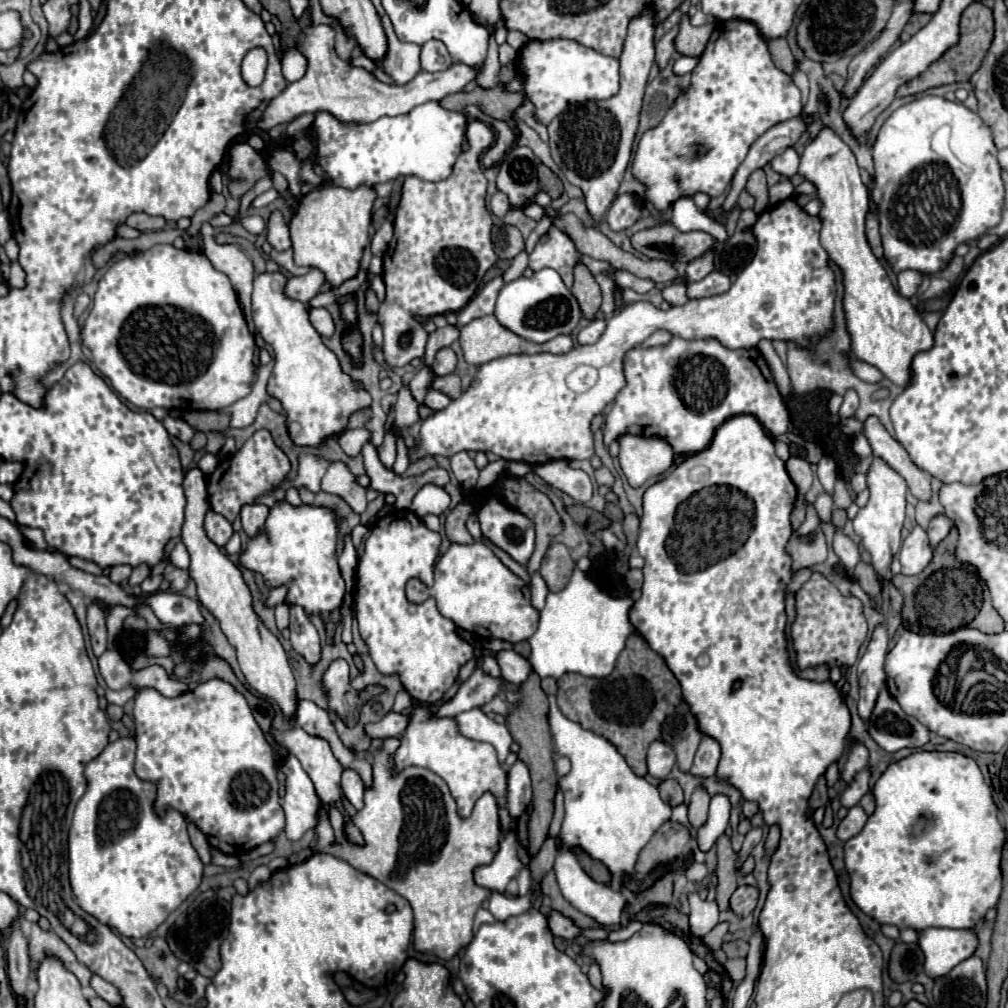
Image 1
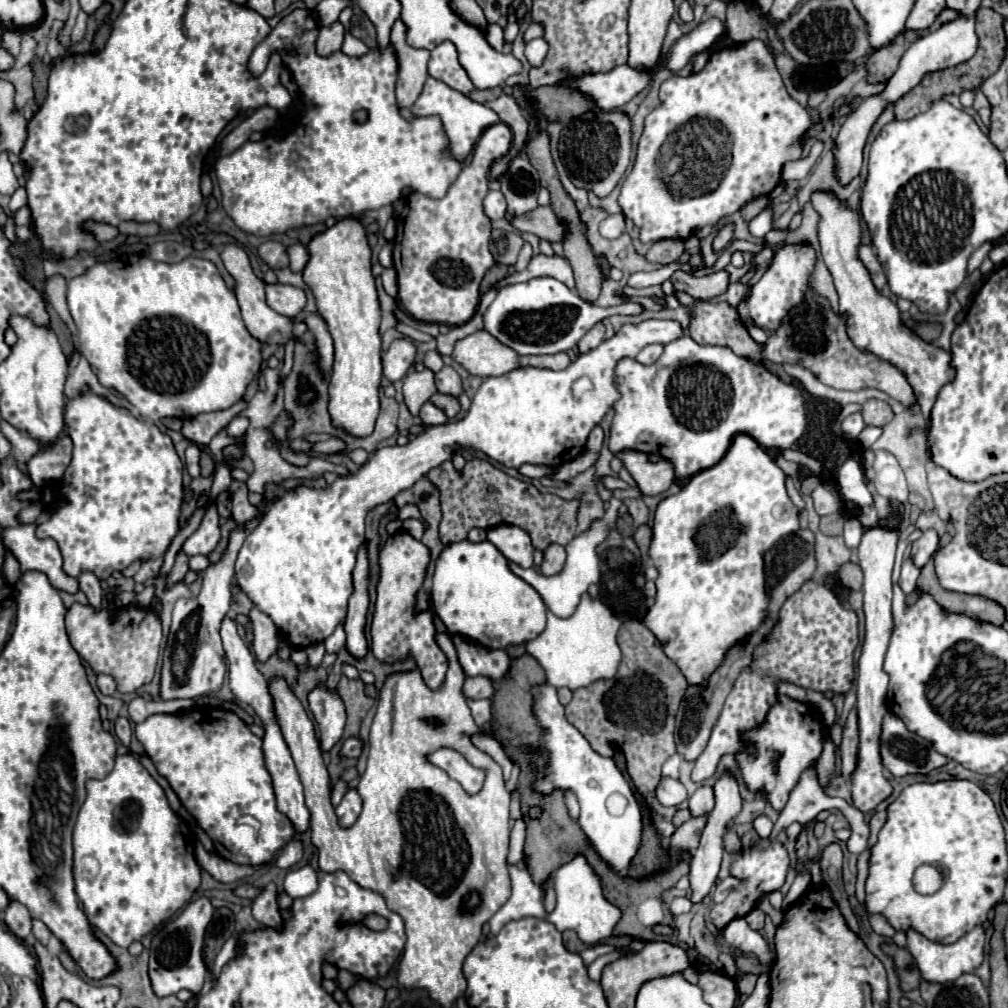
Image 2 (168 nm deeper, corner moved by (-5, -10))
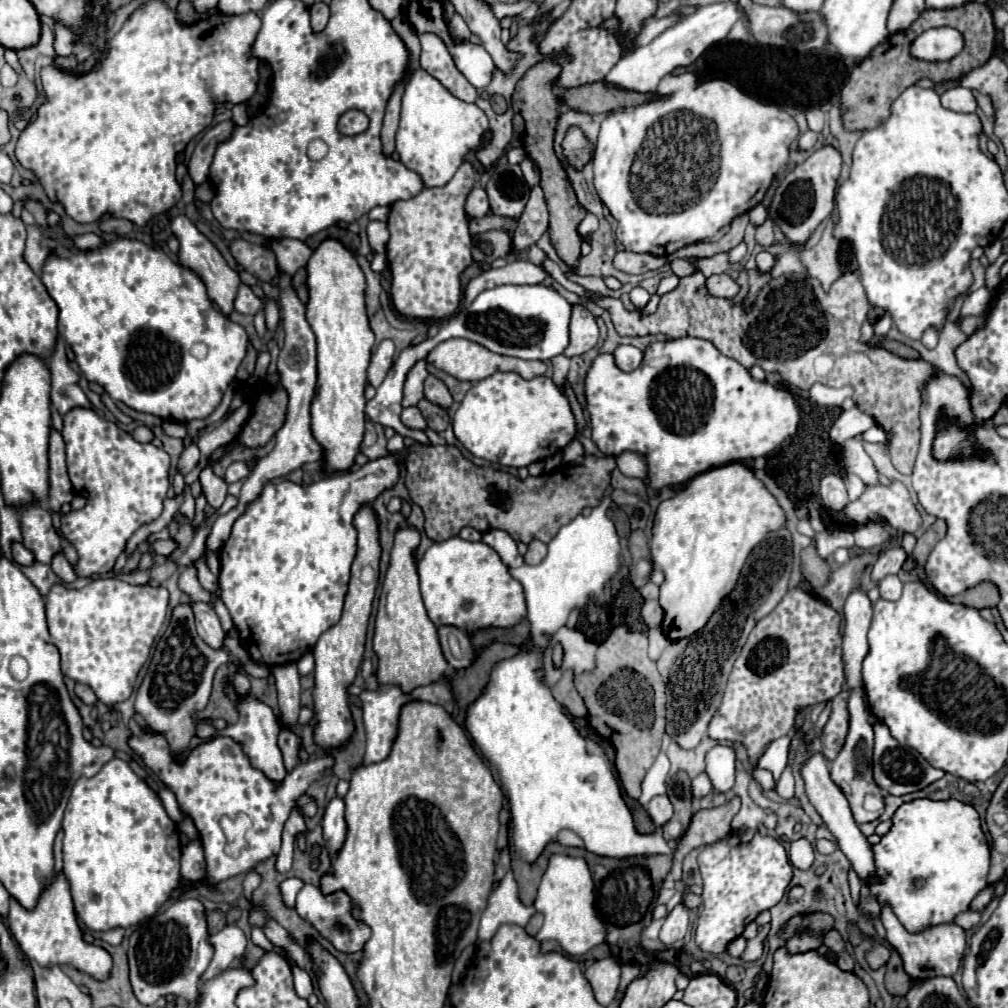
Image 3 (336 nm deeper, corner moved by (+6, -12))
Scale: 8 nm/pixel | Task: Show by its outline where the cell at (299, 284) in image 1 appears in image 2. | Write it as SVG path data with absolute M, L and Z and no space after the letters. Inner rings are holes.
M264 284L264 290L266 290L268 306L282 316L294 318L306 306L306 294L302 288L286 286L286 284Z

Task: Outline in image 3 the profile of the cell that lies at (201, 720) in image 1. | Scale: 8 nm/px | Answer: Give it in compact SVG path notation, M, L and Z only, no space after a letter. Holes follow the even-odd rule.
M135 720L129 722L129 728L131 728L131 736L129 736L131 750L177 796L179 808L193 820L195 828L199 830L199 838L207 862L207 878L213 884L229 880L237 874L247 874L259 862L265 862L271 856L275 856L281 848L283 824L287 822L297 796L301 796L311 782L323 778L323 774L331 770L335 764L331 752L317 750L307 762L295 768L297 774L289 774L283 780L283 784L277 788L273 782L265 778L263 772L251 766L247 754L243 752L243 744L235 742L229 736L217 736L209 742L201 742L185 756L185 760L181 760L169 748L169 742L161 732L141 728ZM239 812L247 814L253 820L253 826L247 830L247 840L245 840L247 848L241 850L241 854L235 858L229 852L225 852L227 840L219 828L219 818L237 816Z

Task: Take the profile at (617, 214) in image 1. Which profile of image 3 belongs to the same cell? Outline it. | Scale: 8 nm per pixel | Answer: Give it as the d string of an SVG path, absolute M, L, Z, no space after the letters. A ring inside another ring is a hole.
M587 214L587 216L581 220L581 224L579 224L579 234L581 234L581 236L587 236L587 234L593 234L597 228L599 228L597 216Z

